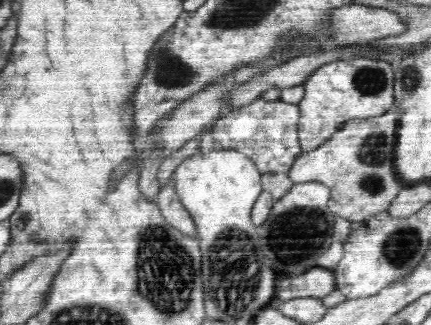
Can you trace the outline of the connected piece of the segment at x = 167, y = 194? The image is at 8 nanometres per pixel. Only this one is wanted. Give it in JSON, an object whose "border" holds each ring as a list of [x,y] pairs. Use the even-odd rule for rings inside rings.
{"border":[[[169,179],[168,183],[159,189],[155,204],[171,226],[175,226],[177,230],[181,230],[183,234],[195,236],[194,220],[191,218],[191,214],[181,205],[172,179]]]}

